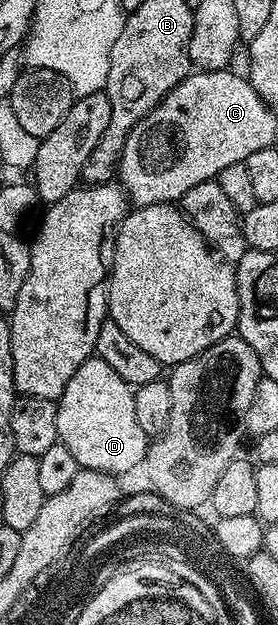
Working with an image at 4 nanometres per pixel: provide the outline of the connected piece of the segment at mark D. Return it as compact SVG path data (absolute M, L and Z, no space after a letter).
M91 357L75 369L56 404L58 440L67 445L78 468L122 477L144 464L147 437L135 421L133 392L134 388L102 359Z

